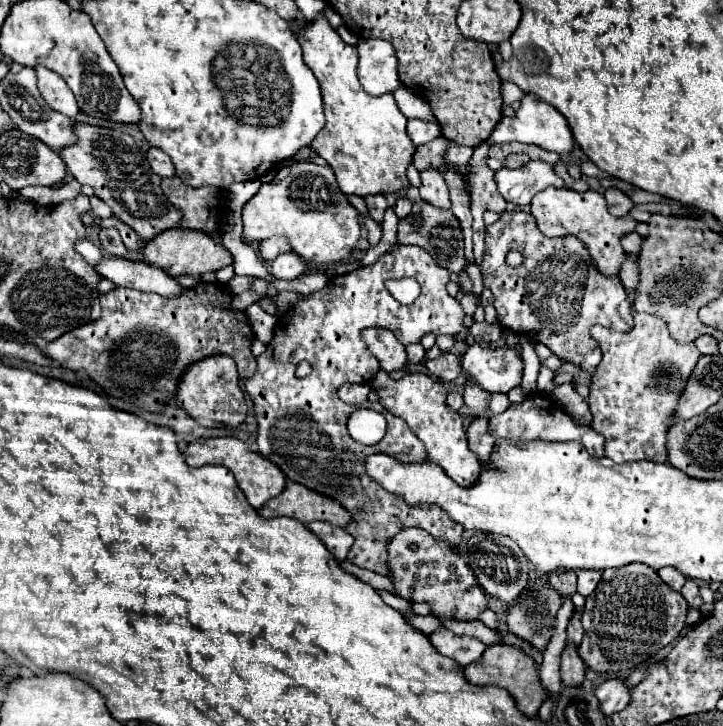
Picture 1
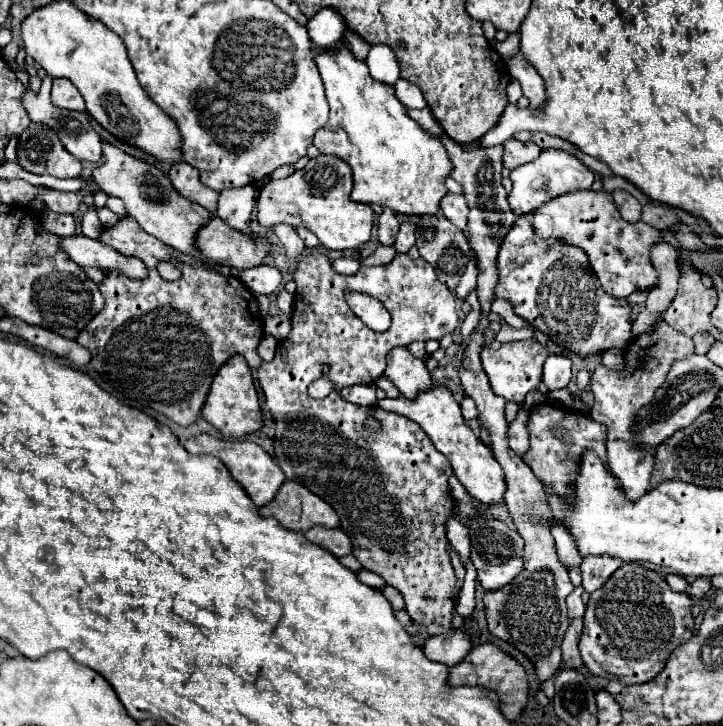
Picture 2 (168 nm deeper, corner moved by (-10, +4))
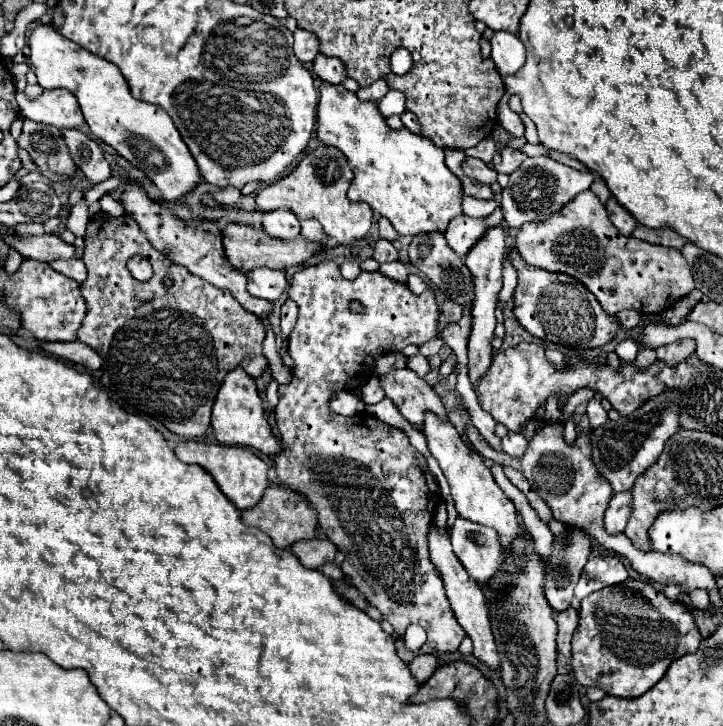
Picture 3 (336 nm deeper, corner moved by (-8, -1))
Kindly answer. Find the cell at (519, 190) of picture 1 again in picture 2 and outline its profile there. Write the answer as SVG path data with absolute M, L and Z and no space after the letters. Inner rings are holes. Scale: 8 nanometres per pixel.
M546 149L540 153L538 159L524 163L510 173L510 179L512 179L512 191L508 195L510 209L516 215L532 213L542 203L548 203L554 197L560 197L564 193L578 191L578 189L590 189L590 185L594 183L594 177L596 175L586 165L582 165L574 155L560 149Z

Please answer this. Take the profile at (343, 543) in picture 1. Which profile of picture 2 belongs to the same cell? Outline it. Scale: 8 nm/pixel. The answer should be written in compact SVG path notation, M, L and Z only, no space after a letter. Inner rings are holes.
M312 527L304 533L306 539L310 539L310 543L330 551L334 557L342 557L346 553L352 551L352 543L348 539L348 535L336 527L336 529L326 529L326 527Z

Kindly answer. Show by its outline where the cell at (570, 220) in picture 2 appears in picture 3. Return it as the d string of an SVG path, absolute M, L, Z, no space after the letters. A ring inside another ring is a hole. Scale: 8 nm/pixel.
M590 190L578 194L550 218L526 222L516 236L516 248L528 264L550 272L566 272L584 282L608 314L620 310L638 310L644 314L664 312L674 300L694 288L690 268L680 250L622 236L610 222L604 204Z

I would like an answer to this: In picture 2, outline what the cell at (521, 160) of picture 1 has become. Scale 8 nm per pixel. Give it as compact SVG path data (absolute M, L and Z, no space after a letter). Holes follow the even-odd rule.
M508 139L504 143L504 167L516 169L516 167L520 167L520 165L536 159L540 155L540 151L542 149L538 145L534 145L532 141L520 143L516 139Z

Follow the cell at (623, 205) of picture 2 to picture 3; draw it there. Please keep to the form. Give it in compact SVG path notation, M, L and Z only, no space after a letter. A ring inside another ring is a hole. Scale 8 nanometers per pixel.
M610 198L610 200L608 200L606 210L608 210L608 216L610 216L612 224L614 224L622 234L630 236L632 230L634 230L634 226L638 224L636 218L634 218L634 216L632 216L616 198Z

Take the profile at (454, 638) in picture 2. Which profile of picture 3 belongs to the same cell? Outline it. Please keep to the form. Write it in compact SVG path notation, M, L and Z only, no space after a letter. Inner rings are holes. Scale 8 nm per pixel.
M420 654L408 666L410 666L412 674L416 676L416 680L422 684L436 672L436 668L440 666L440 660L434 654Z

